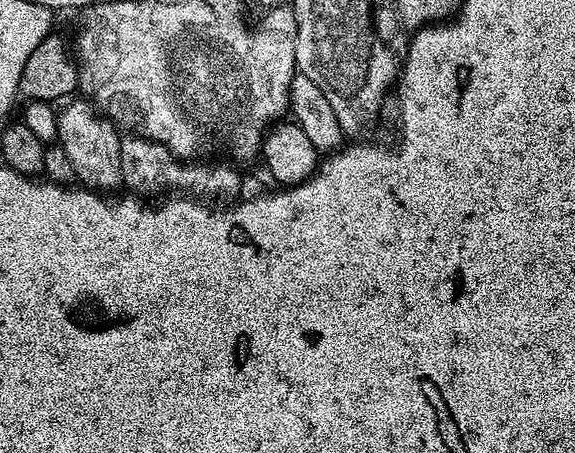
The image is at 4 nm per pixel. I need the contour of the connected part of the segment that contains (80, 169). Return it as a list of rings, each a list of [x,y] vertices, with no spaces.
[[[77,99],[71,105],[61,106],[58,115],[58,139],[56,144],[64,147],[68,154],[68,160],[72,163],[72,171],[79,186],[103,195],[113,194],[123,188],[122,176],[120,175],[120,136],[119,128],[108,117],[102,116],[93,104],[86,99]]]

